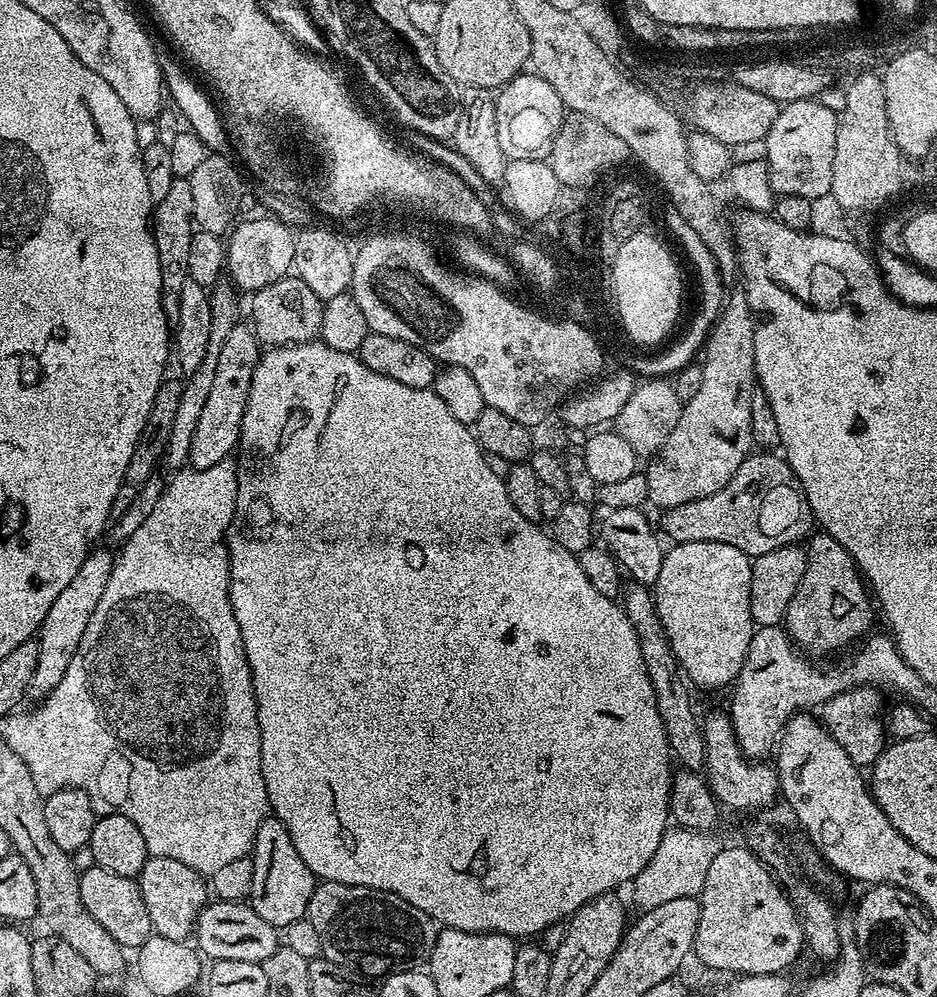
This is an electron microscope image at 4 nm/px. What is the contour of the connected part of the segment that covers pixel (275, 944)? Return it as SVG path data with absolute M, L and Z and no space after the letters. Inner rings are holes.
M213 899L204 905L200 917L194 925L194 944L209 961L229 960L230 962L254 962L263 964L274 950L281 947L282 940L278 930L258 918L258 914L248 902L226 902Z

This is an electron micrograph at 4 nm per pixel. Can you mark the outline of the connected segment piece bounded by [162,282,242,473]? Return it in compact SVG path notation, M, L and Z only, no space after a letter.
M220 282L211 289L210 299L210 346L206 350L206 358L202 358L202 366L197 372L191 373L183 381L182 402L178 402L178 411L174 413L174 426L170 430L170 438L166 438L164 447L163 467L169 473L179 472L181 468L188 464L188 455L190 454L190 442L194 442L194 429L198 427L198 418L202 410L206 407L206 398L210 395L210 385L214 382L214 370L216 369L216 359L218 350L222 342L234 330L236 325L241 323L240 300L237 289L231 283Z

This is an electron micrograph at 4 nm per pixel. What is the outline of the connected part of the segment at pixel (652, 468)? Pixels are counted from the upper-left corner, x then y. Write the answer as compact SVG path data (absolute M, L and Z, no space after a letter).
M736 290L732 297L723 301L722 307L702 345L702 387L699 388L698 394L694 394L694 398L690 398L681 407L680 417L678 418L678 426L674 426L674 430L670 430L670 438L666 438L666 442L659 450L647 461L646 475L648 477L648 498L654 505L671 506L673 504L681 504L682 502L694 502L694 498L706 498L706 494L714 494L718 490L722 490L722 486L726 486L726 482L730 482L730 478L734 478L734 474L738 470L738 466L742 466L742 462L753 451L752 431L750 430L750 406L752 405L752 395L758 390L758 381L756 379L756 367L754 366L754 330L756 329L757 317L750 310L748 299L743 290Z

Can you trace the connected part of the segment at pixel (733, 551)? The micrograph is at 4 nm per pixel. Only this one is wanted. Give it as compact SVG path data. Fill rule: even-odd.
M726 542L672 544L665 551L662 570L658 570L658 578L654 585L657 616L664 628L665 638L672 648L679 671L693 685L696 683L700 688L727 689L742 670L754 631L750 614L751 573L750 557L742 554L738 546L726 546Z

